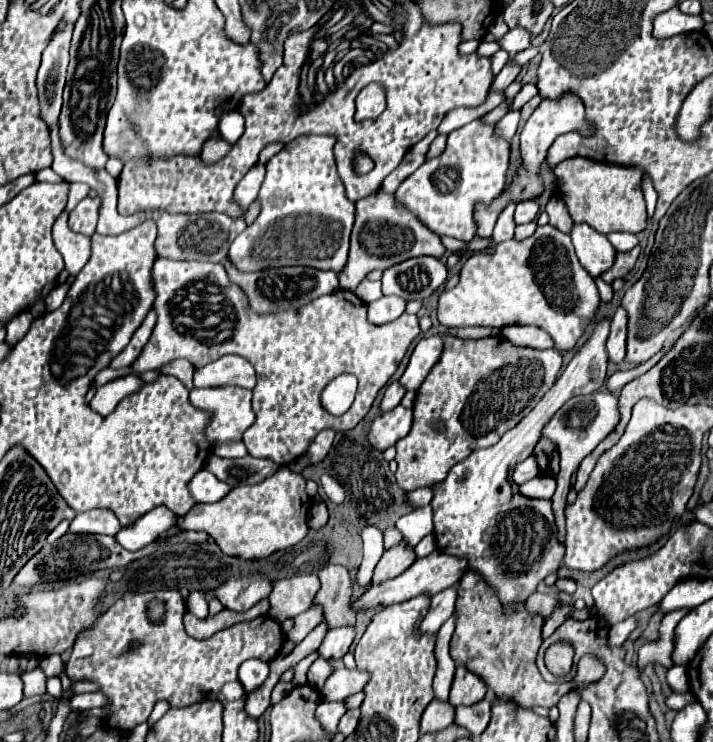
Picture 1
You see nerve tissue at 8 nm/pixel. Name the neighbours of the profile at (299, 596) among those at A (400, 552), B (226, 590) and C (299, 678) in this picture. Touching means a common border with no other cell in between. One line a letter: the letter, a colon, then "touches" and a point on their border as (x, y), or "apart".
A: apart
B: touches (271, 589)
C: apart

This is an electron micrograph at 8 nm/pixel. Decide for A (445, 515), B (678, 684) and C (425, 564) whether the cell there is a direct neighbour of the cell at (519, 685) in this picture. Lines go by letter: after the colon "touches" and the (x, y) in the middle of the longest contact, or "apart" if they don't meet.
A: touches (495, 593)
B: apart
C: touches (459, 578)

